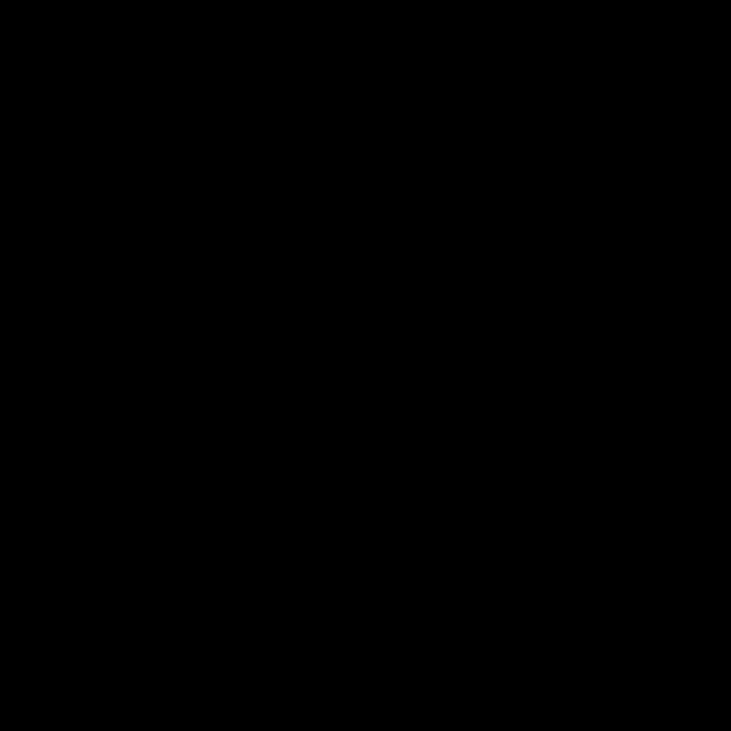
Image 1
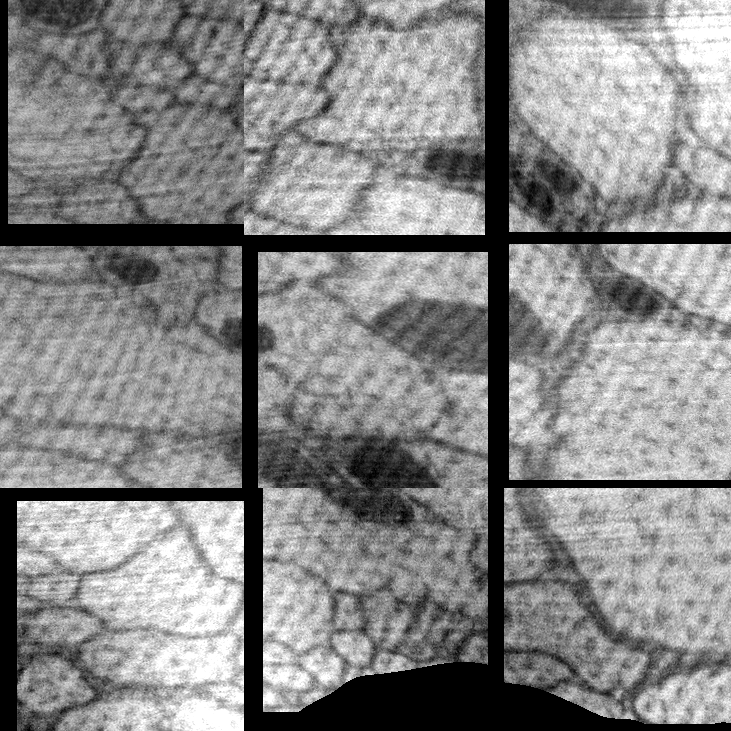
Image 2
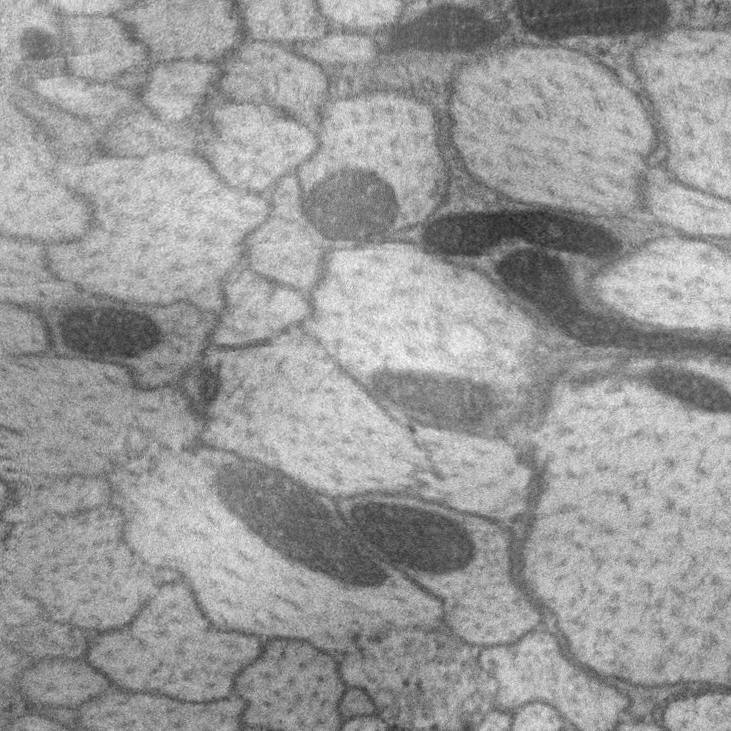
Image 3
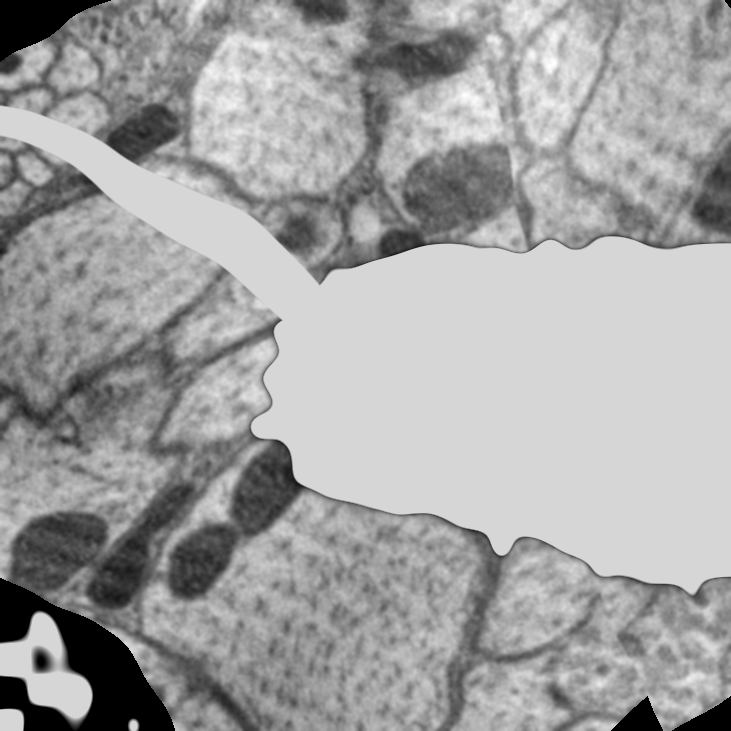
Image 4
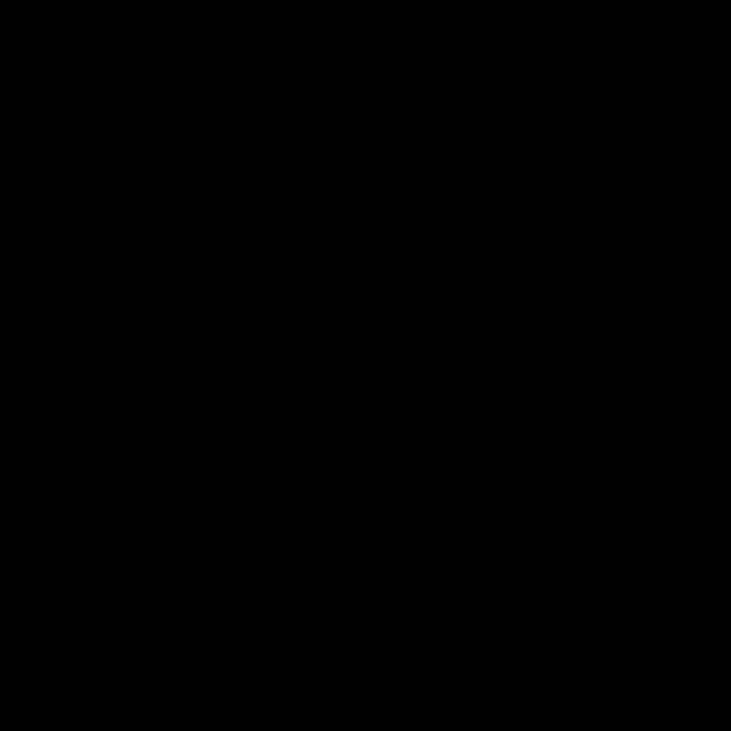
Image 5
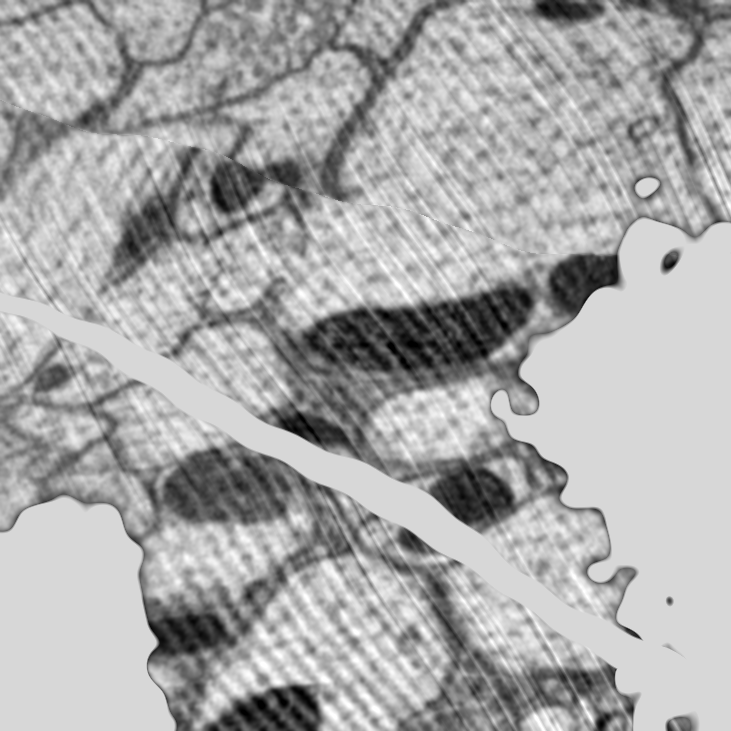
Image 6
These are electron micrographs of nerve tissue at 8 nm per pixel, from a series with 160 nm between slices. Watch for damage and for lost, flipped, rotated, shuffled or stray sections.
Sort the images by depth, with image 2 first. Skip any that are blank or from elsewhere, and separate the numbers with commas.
2, 3, 4, 6

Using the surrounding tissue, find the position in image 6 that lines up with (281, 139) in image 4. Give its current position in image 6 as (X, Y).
(409, 602)

